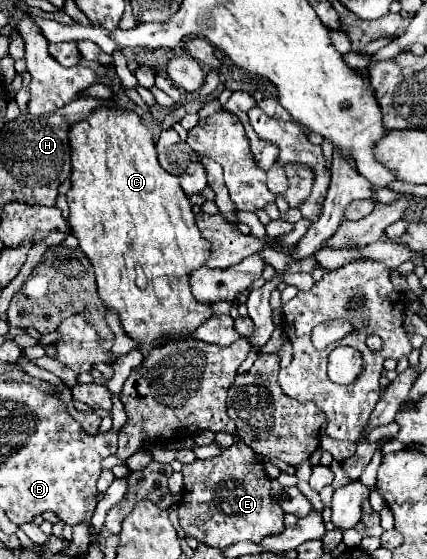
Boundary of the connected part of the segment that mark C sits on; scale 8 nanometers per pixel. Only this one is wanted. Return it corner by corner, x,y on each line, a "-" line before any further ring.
94,110
94,114
90,114
88,120
82,120
78,124
74,124
74,128
70,128
70,148
72,148
72,188
66,196
68,206
70,206
70,218
68,224
72,228
72,234
78,238
80,242
80,250
90,258
90,262
94,264
94,272
96,272
96,282
98,282
98,296
100,300
108,306
114,308
118,312
120,318
120,326
124,328
124,332
138,344
150,344
150,346
166,346
170,342
180,342
180,340
188,340
190,334
202,326
208,318
214,316
214,312
210,310
210,302
198,302
192,292
190,292
190,274
202,266
206,266
208,258
210,258
210,242
202,238
200,228
196,226
196,216
192,212
192,204
188,200
188,196
184,194
184,190
180,188
178,178
174,178
172,174
168,174
156,158
156,148
154,148
154,140
152,134
148,132
148,128
140,122
140,116
132,110

